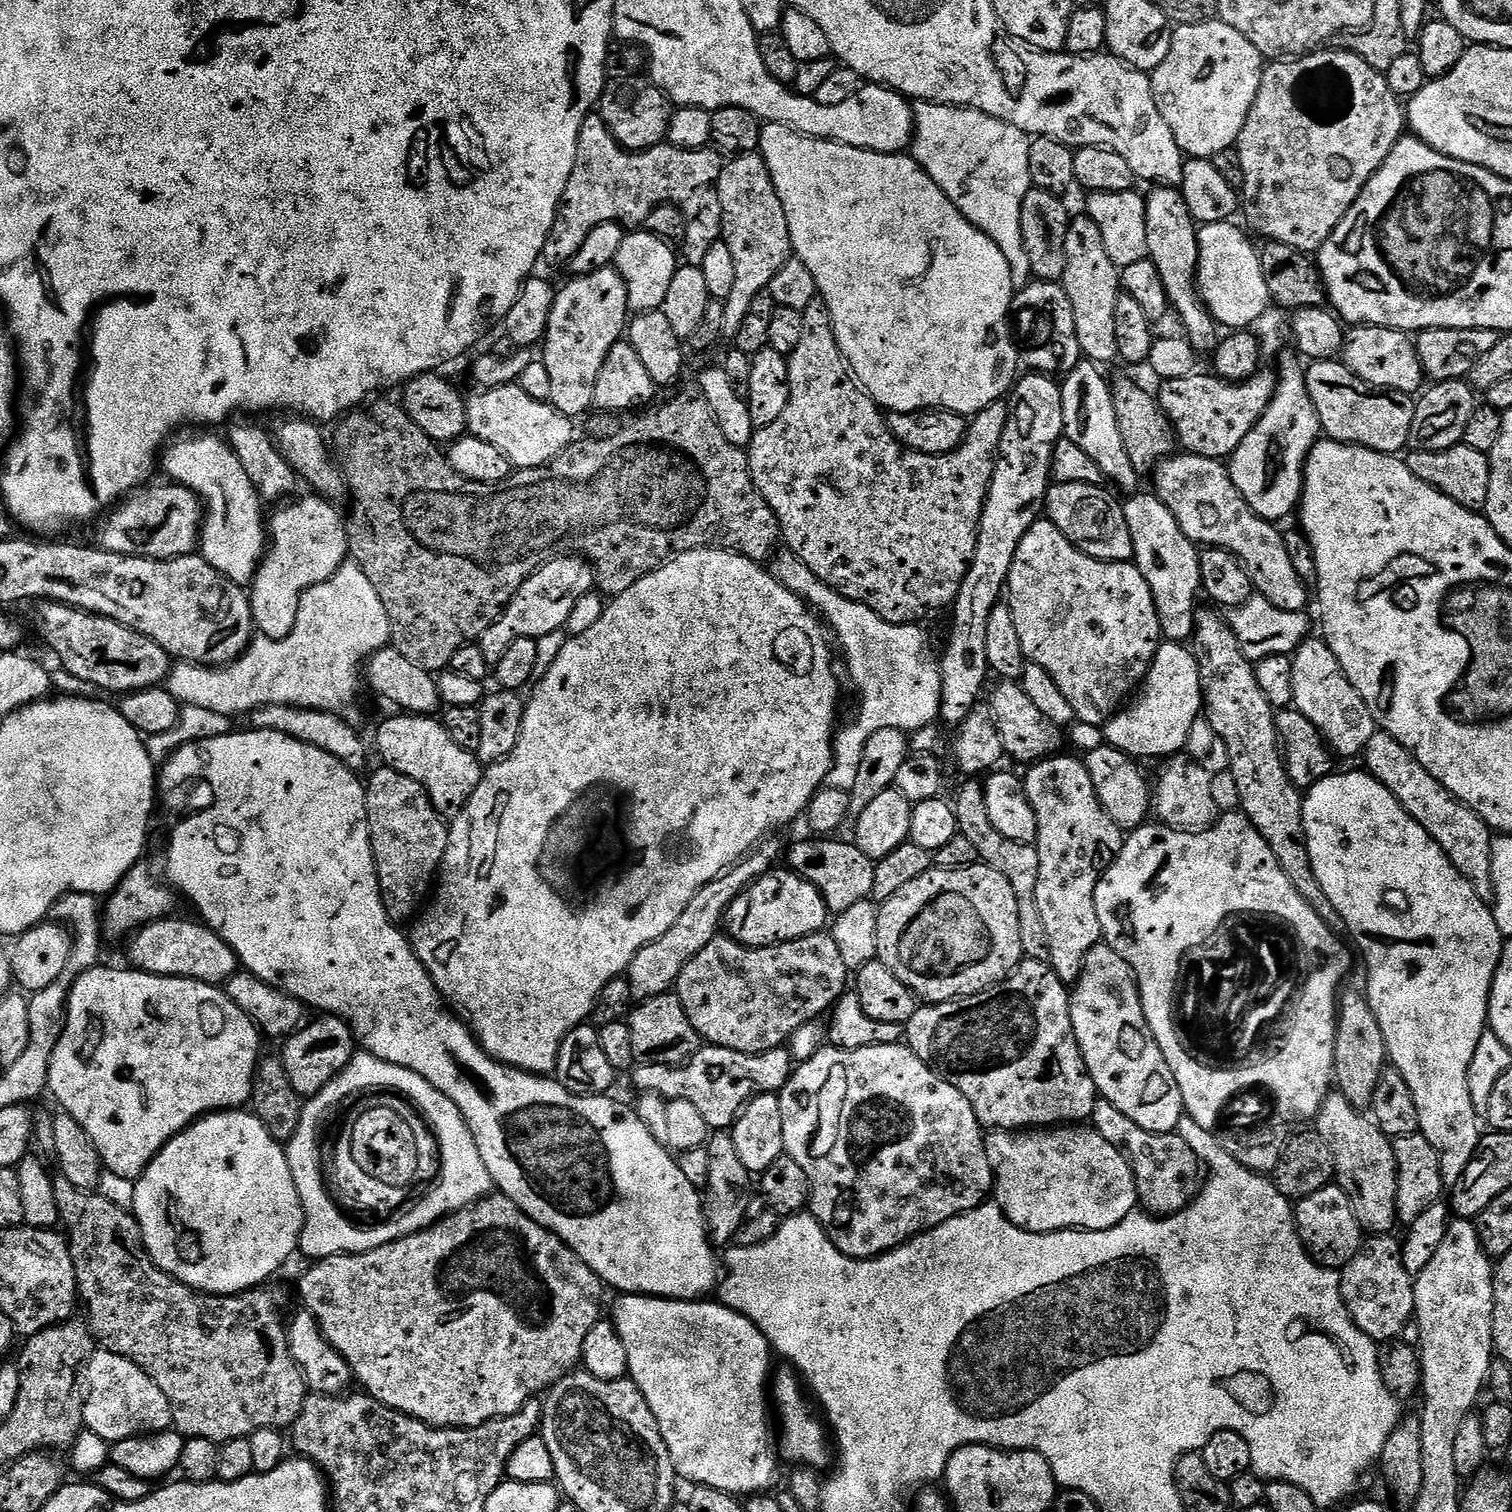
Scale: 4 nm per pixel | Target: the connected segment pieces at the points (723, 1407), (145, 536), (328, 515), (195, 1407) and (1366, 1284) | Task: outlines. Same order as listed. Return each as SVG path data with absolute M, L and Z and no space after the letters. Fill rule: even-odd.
M620 1294L615 1298L610 1320L616 1325L622 1346L626 1346L628 1376L654 1410L677 1477L689 1480L692 1486L730 1492L737 1498L771 1493L781 1464L773 1429L768 1429L774 1353L759 1326L719 1302L665 1300L643 1294Z
M175 482L165 485L165 488L137 490L115 505L107 513L108 521L100 528L99 547L114 554L145 556L151 560L173 560L193 555L200 543L205 505L189 488Z
M299 500L277 507L280 509L273 516L271 513L270 551L261 560L256 579L250 585L255 631L271 640L288 637L298 618L302 593L330 579L350 556L346 524L343 519L336 520L333 505Z
M57 1175L54 1179L54 1198L58 1198L58 1210L60 1211L60 1219L62 1221L63 1227L68 1227L68 1232L66 1231L66 1252L70 1257L70 1262L74 1266L76 1271L76 1283L78 1285L78 1296L84 1304L88 1307L88 1316L86 1315L86 1323L92 1330L93 1337L101 1345L106 1346L107 1351L118 1354L119 1356L124 1356L130 1362L134 1362L141 1370L144 1371L149 1378L158 1386L158 1390L162 1390L162 1394L166 1394L166 1398L170 1402L172 1407L172 1423L174 1425L175 1431L179 1432L181 1436L185 1438L192 1437L194 1439L210 1439L216 1443L216 1445L221 1445L226 1443L228 1440L242 1440L247 1437L252 1436L258 1430L266 1430L267 1428L274 1428L277 1430L288 1430L291 1429L292 1423L296 1421L298 1416L302 1414L302 1408L308 1397L310 1395L310 1389L308 1387L308 1381L304 1379L304 1373L300 1371L300 1366L297 1364L296 1359L292 1356L292 1351L288 1345L288 1330L285 1321L280 1321L280 1307L284 1304L284 1292L280 1288L268 1288L272 1286L261 1286L258 1288L250 1288L247 1292L241 1292L235 1296L217 1296L215 1294L209 1294L206 1292L197 1292L196 1289L189 1286L189 1284L183 1284L180 1280L176 1280L170 1275L169 1272L163 1272L157 1264L155 1264L151 1258L148 1256L148 1252L144 1249L144 1236L140 1232L140 1223L135 1218L135 1215L127 1208L119 1208L114 1206L114 1202L106 1202L106 1198L100 1195L99 1191L96 1190L85 1190L83 1188L75 1188L70 1186L70 1182L66 1182L66 1178L63 1175Z
M1376 1234L1365 1239L1364 1245L1350 1258L1344 1268L1339 1269L1340 1293L1348 1311L1348 1317L1371 1340L1396 1342L1404 1327L1413 1323L1416 1314L1414 1302L1414 1276L1406 1270L1403 1262L1402 1244L1392 1234Z

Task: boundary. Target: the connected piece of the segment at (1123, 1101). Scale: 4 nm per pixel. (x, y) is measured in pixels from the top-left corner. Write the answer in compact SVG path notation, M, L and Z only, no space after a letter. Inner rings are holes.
M1096 944L1086 954L1084 969L1070 995L1074 1034L1097 1093L1118 1106L1130 1122L1138 1122L1142 1130L1175 1133L1186 1114L1182 1090L1178 1090L1178 1082L1174 1082L1174 1074L1170 1074L1154 1034L1150 1034L1131 966L1109 944Z

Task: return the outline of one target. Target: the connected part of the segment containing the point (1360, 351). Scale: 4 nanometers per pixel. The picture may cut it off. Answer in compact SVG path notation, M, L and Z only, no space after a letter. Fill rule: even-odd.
M1372 324L1349 327L1344 338L1342 362L1372 388L1416 394L1426 384L1424 367L1420 365L1413 337L1396 328L1376 328Z

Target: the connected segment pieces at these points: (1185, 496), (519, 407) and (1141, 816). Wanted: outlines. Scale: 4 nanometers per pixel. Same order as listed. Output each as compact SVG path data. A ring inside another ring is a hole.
M1173 454L1157 466L1155 480L1155 495L1160 497L1170 514L1178 518L1182 534L1186 534L1193 544L1233 552L1239 560L1244 561L1253 589L1274 602L1278 610L1302 612L1309 607L1309 589L1298 578L1298 574L1294 574L1281 529L1276 529L1279 527L1273 521L1263 520L1254 514L1254 510L1250 510L1246 498L1238 494L1238 486L1234 486L1230 478L1227 463L1205 456Z
M509 386L480 390L475 394L477 396L469 395L466 400L468 432L482 438L482 442L490 442L494 446L498 446L498 450L502 450L502 454L506 454L506 458L517 469L542 468L545 464L551 464L560 453L568 449L569 444L573 443L573 421L569 417L563 416L557 408L552 407L551 403L543 404L530 398L530 394L526 394L526 390L522 390L518 386Z
M1105 742L1086 753L1083 761L1090 774L1090 782L1094 782L1094 794L1098 794L1098 802L1102 802L1102 810L1110 814L1121 832L1131 834L1149 823L1154 808L1154 788L1150 782L1148 785L1140 764L1133 757Z

